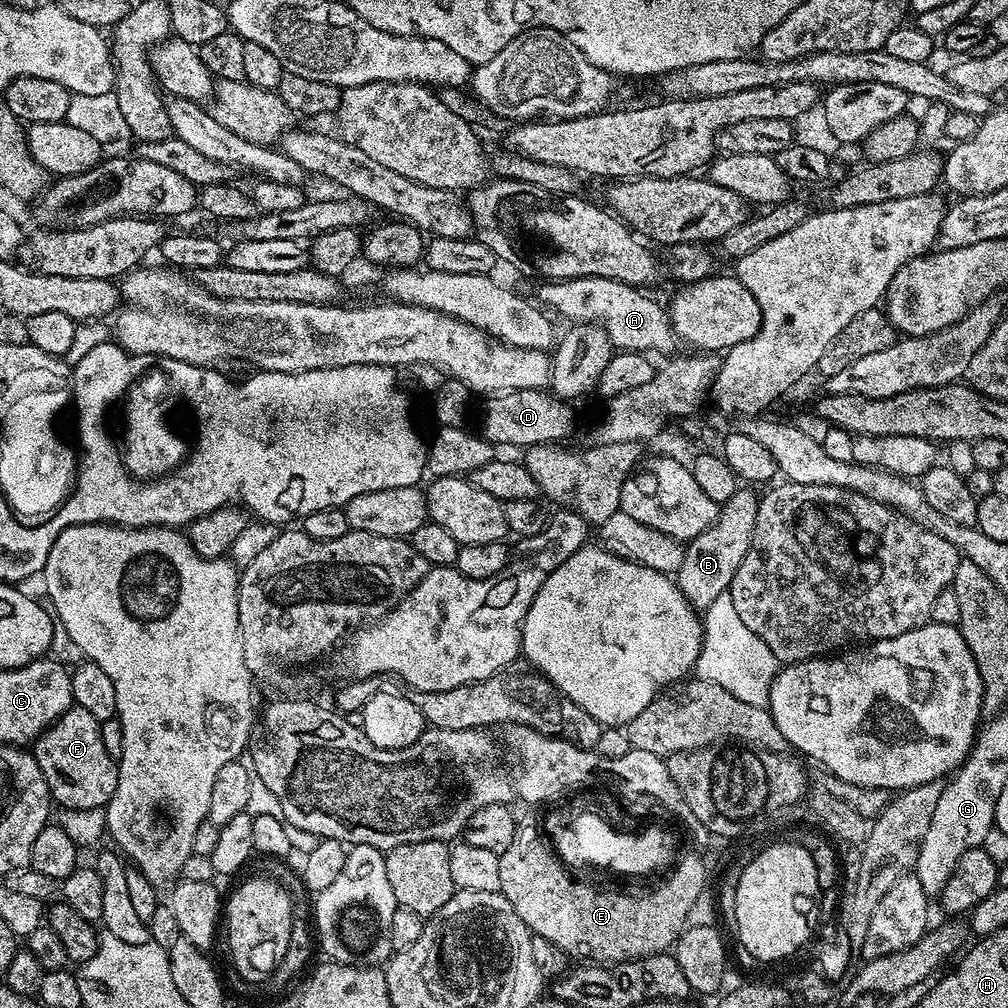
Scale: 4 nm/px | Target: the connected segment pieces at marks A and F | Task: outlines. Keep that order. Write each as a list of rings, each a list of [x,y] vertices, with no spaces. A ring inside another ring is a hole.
[[[577,276],[575,280],[541,284],[544,285],[537,290],[535,299],[545,309],[553,308],[558,315],[570,320],[569,322],[600,325],[608,335],[613,349],[653,354],[652,352],[668,352],[672,348],[674,333],[667,311],[663,307],[659,308],[650,297],[643,296],[639,287],[601,276]]]
[[[78,707],[67,708],[34,741],[34,755],[53,801],[66,808],[104,808],[118,786],[118,764],[102,746],[101,721]]]

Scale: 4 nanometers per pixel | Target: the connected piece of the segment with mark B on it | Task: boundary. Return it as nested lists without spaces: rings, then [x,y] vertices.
[[[748,486],[737,487],[734,495],[719,505],[712,525],[693,540],[687,541],[681,568],[675,572],[674,579],[681,594],[697,610],[708,608],[710,602],[718,598],[718,594],[731,589],[734,574],[738,566],[742,566],[742,558],[746,558],[760,505],[757,493],[754,494],[751,490],[753,491]]]

